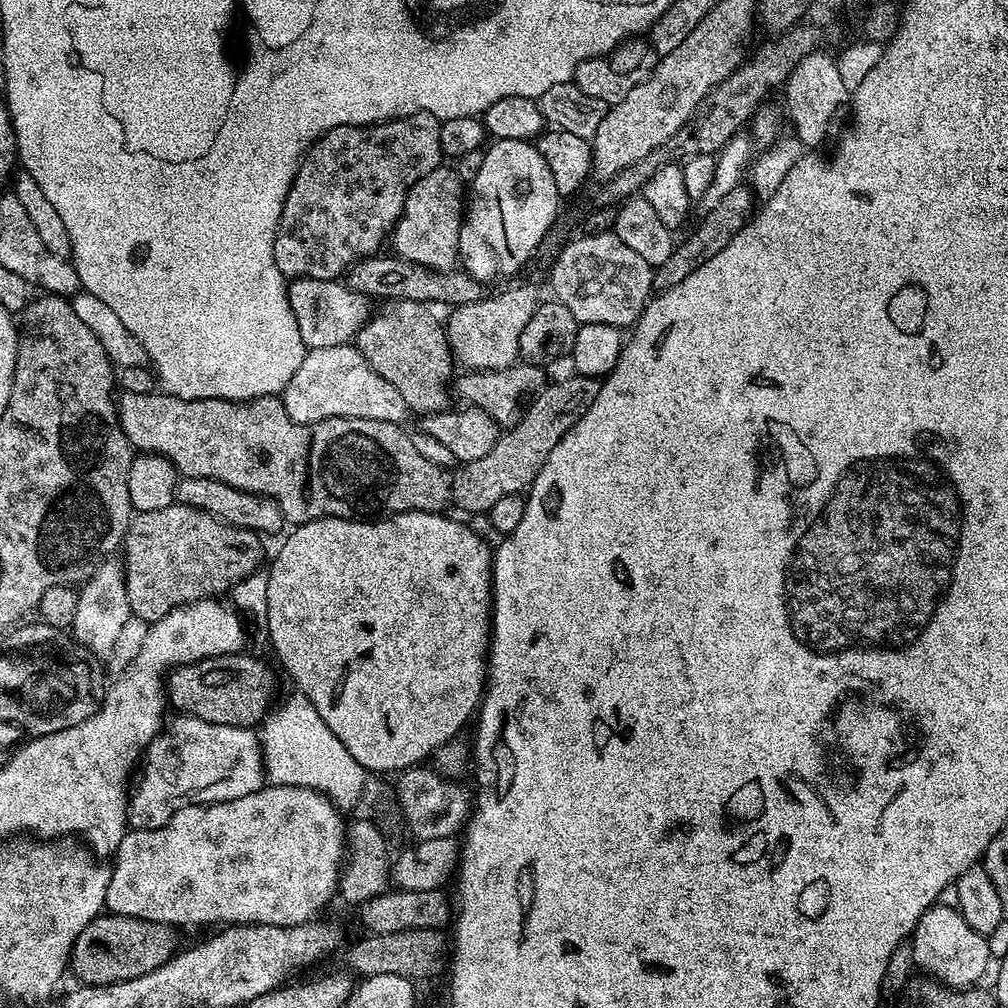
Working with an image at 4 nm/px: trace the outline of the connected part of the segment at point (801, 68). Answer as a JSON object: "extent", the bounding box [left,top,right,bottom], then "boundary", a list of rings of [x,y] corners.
{"extent":[782,51,850,150],"boundary":[[[814,51],[806,54],[798,62],[789,78],[782,87],[784,93],[784,108],[788,111],[788,120],[792,123],[791,131],[795,139],[808,150],[816,150],[819,144],[828,140],[832,132],[832,123],[840,111],[847,109],[850,104],[850,90],[846,82],[842,82],[842,74],[838,70],[836,60],[827,56],[828,52]]]}

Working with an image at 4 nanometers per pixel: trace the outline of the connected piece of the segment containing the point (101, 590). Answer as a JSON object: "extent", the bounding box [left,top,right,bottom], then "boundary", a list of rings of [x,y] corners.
{"extent":[70,558,133,658],"boundary":[[[109,558],[100,563],[89,580],[79,585],[77,609],[70,625],[77,645],[83,646],[93,657],[101,658],[116,648],[128,620],[133,619],[124,585],[124,566],[119,559]]]}

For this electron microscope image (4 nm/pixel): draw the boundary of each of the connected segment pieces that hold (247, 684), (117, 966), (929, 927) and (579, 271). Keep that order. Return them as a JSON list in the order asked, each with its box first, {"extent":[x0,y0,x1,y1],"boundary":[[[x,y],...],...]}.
[{"extent":[166,654,276,729],"boundary":[[[233,654],[231,656],[208,656],[193,664],[179,664],[166,677],[166,700],[185,716],[196,716],[211,724],[238,726],[255,729],[273,707],[276,696],[276,676],[256,656]]]},{"extent":[70,914,178,984],"boundary":[[[101,914],[95,916],[78,934],[72,943],[70,953],[70,969],[81,984],[117,984],[130,978],[138,978],[142,974],[150,974],[167,960],[171,960],[178,951],[176,945],[177,929],[171,924],[150,922],[142,918]]]},{"extent":[910,902,993,989],"boundary":[[[937,902],[918,918],[910,943],[914,954],[914,965],[921,973],[935,978],[947,988],[966,989],[981,983],[988,963],[993,959],[988,949],[988,938],[972,929],[966,918],[951,903]]]},{"extent":[551,232,653,330],"boundary":[[[612,232],[577,236],[552,264],[551,295],[574,314],[579,325],[602,322],[621,330],[631,329],[653,295],[653,268]]]}]

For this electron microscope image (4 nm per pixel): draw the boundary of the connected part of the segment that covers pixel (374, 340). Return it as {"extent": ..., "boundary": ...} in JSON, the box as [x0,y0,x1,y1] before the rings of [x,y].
{"extent":[354,300,454,416],"boundary":[[[396,300],[389,301],[383,306],[385,307],[378,312],[376,310],[359,329],[354,339],[354,346],[366,358],[368,365],[398,390],[411,413],[421,416],[430,411],[445,409],[449,405],[446,380],[451,378],[452,368],[454,369],[454,357],[445,325],[441,320],[439,322],[429,311],[431,309],[422,302]]]}

